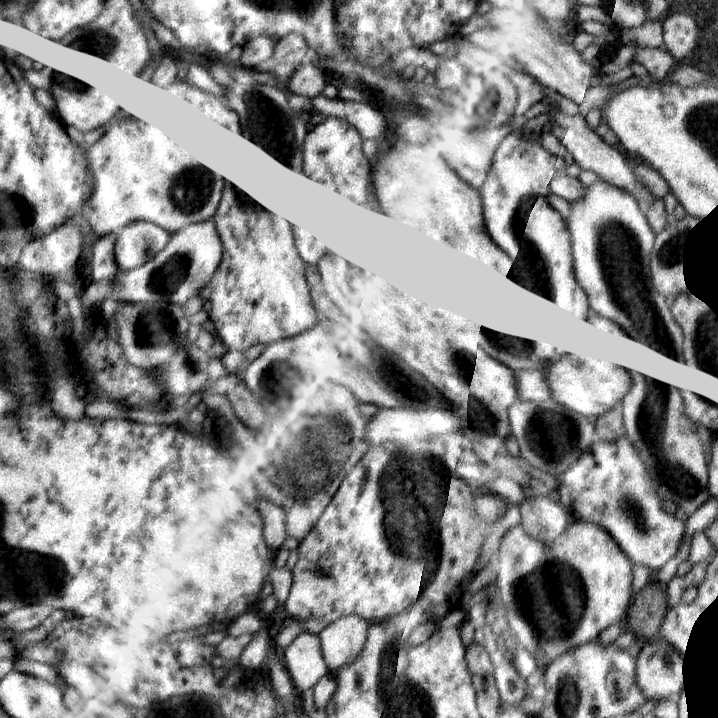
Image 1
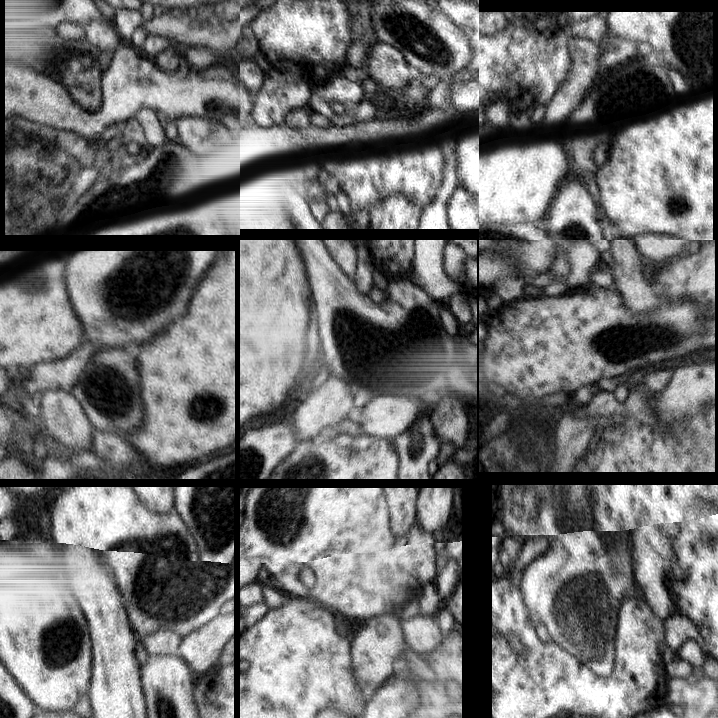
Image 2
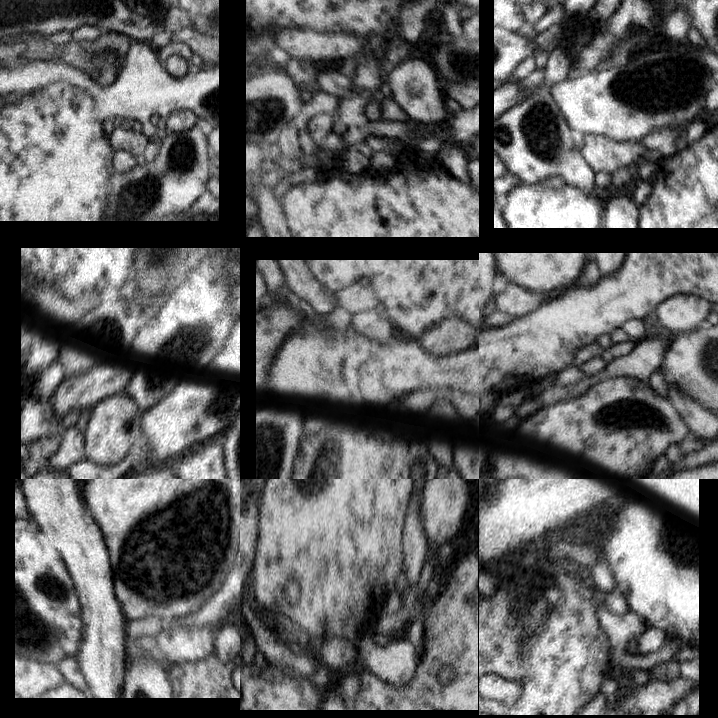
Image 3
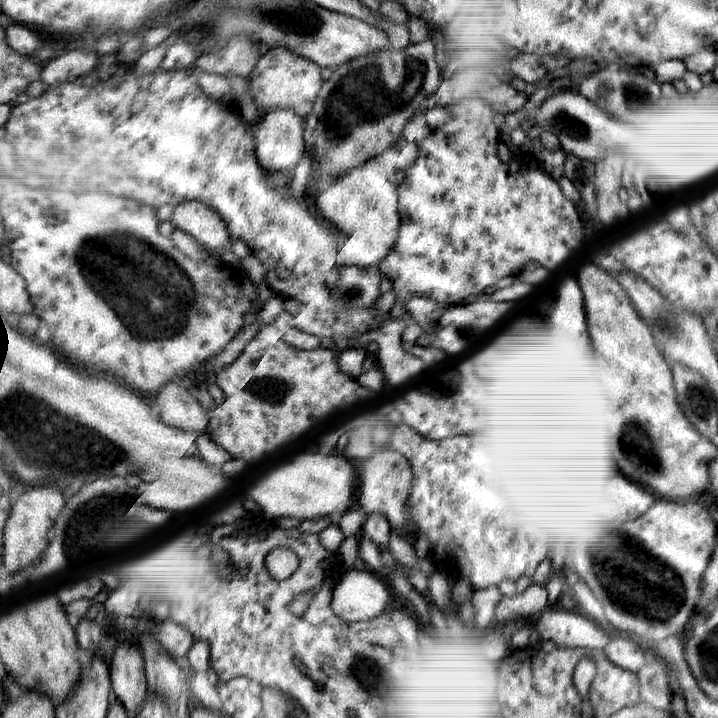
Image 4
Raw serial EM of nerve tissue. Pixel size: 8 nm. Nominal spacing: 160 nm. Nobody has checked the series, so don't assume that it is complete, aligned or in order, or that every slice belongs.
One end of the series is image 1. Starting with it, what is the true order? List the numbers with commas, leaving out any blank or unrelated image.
1, 2, 3, 4

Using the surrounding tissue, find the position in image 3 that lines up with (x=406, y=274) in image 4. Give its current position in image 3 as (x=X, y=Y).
(x=476, y=314)

